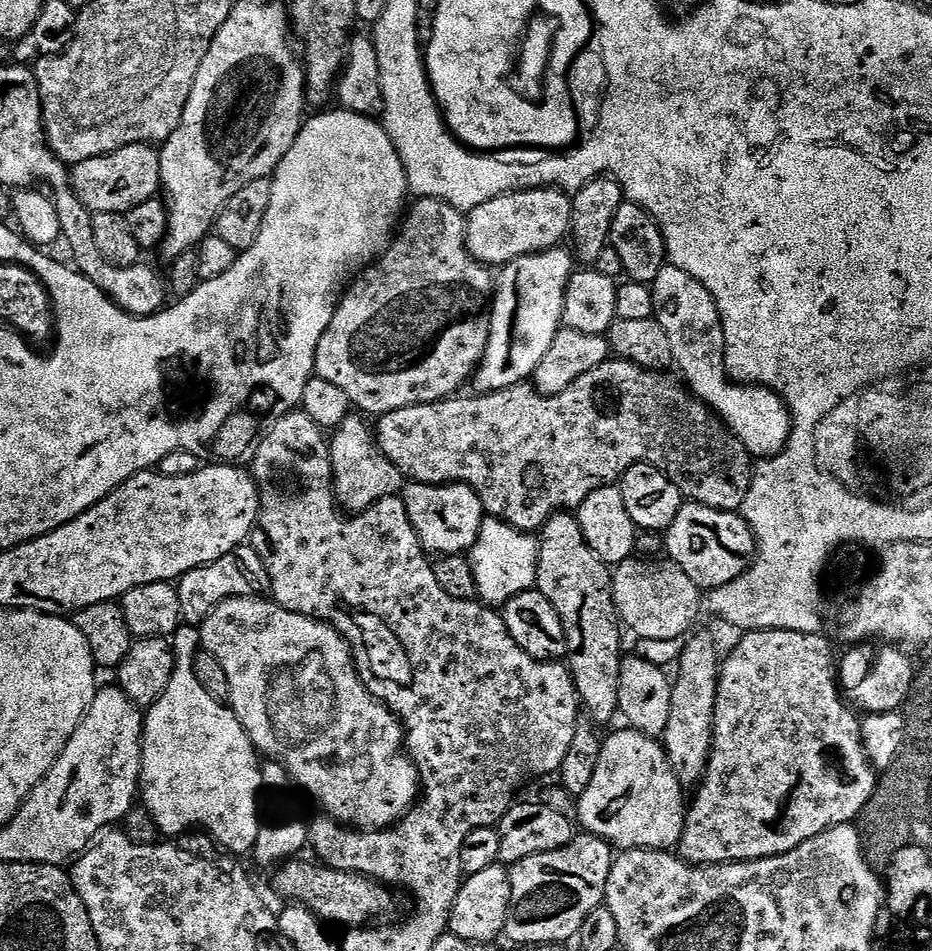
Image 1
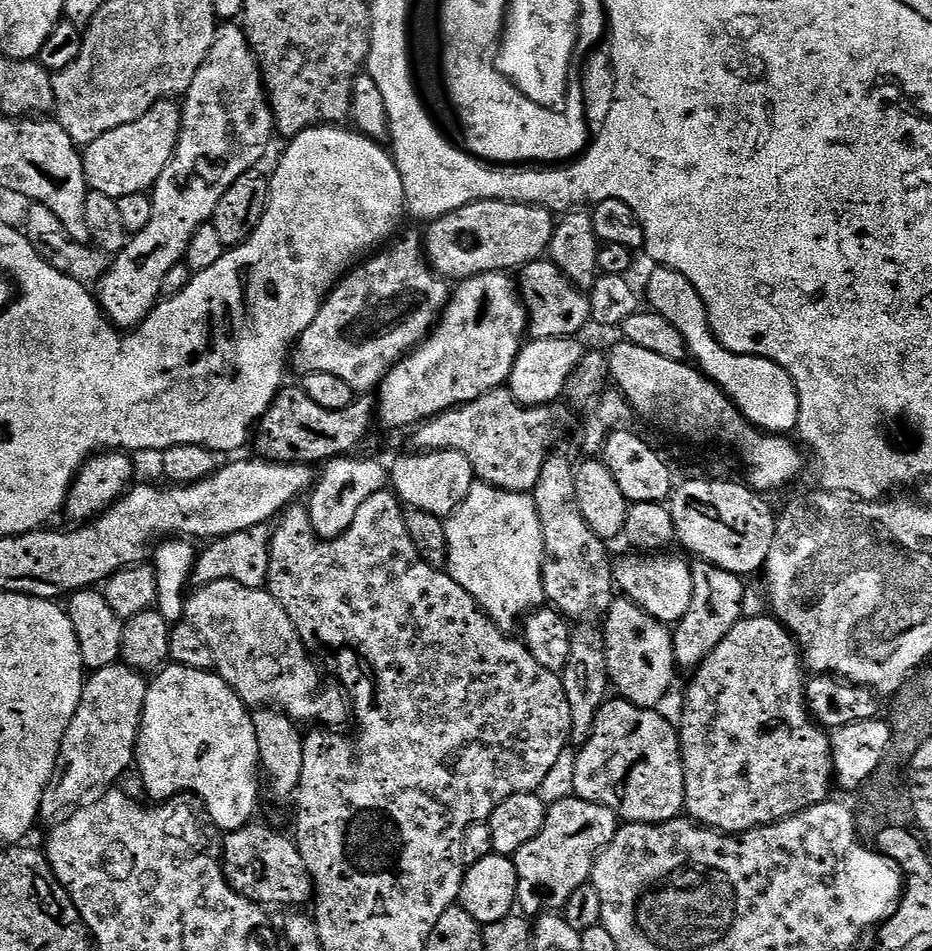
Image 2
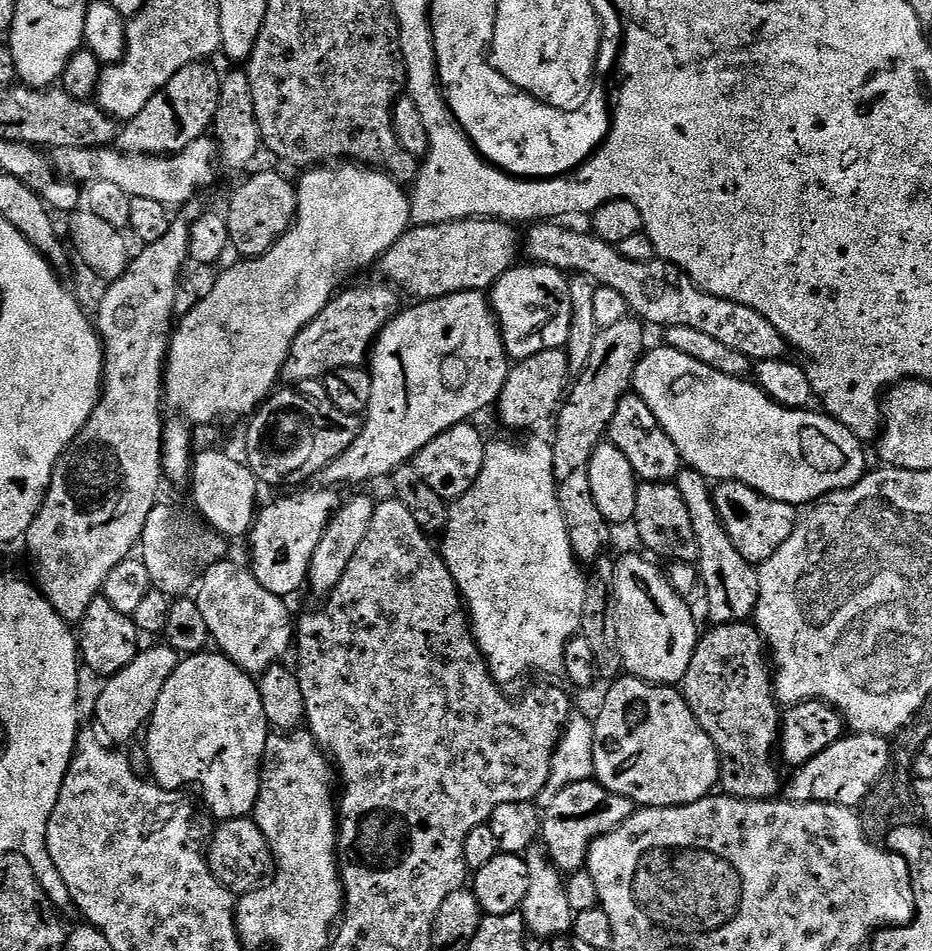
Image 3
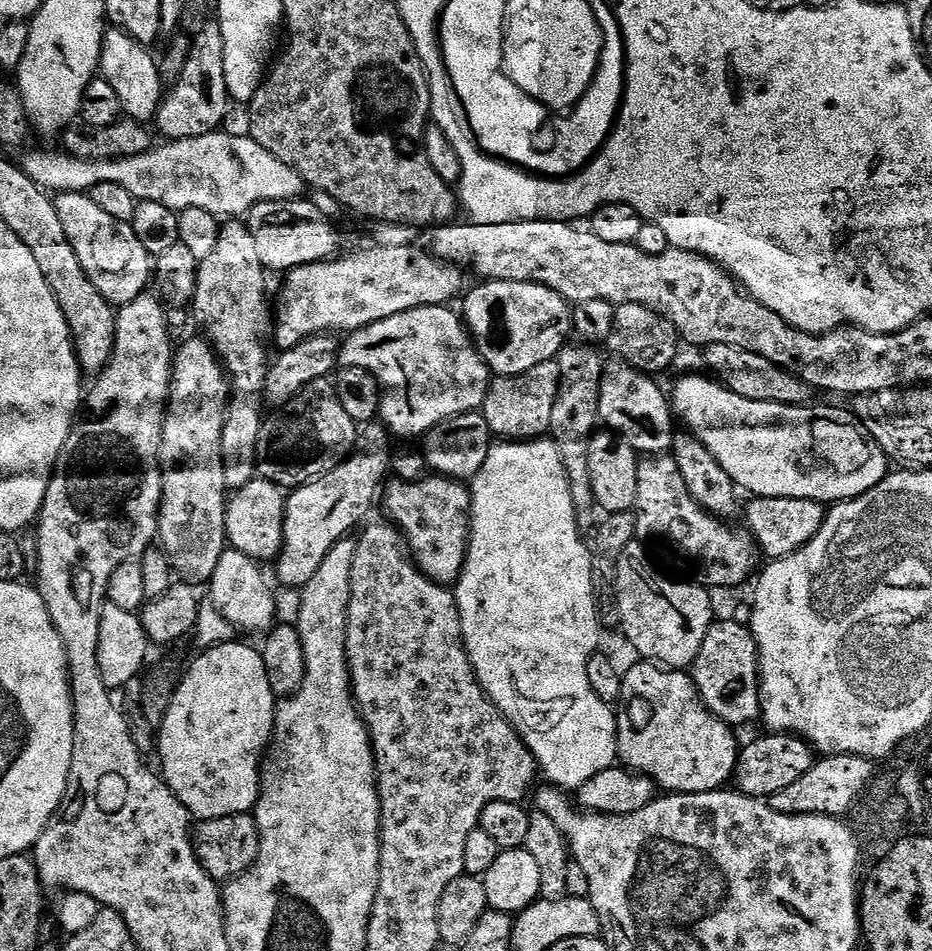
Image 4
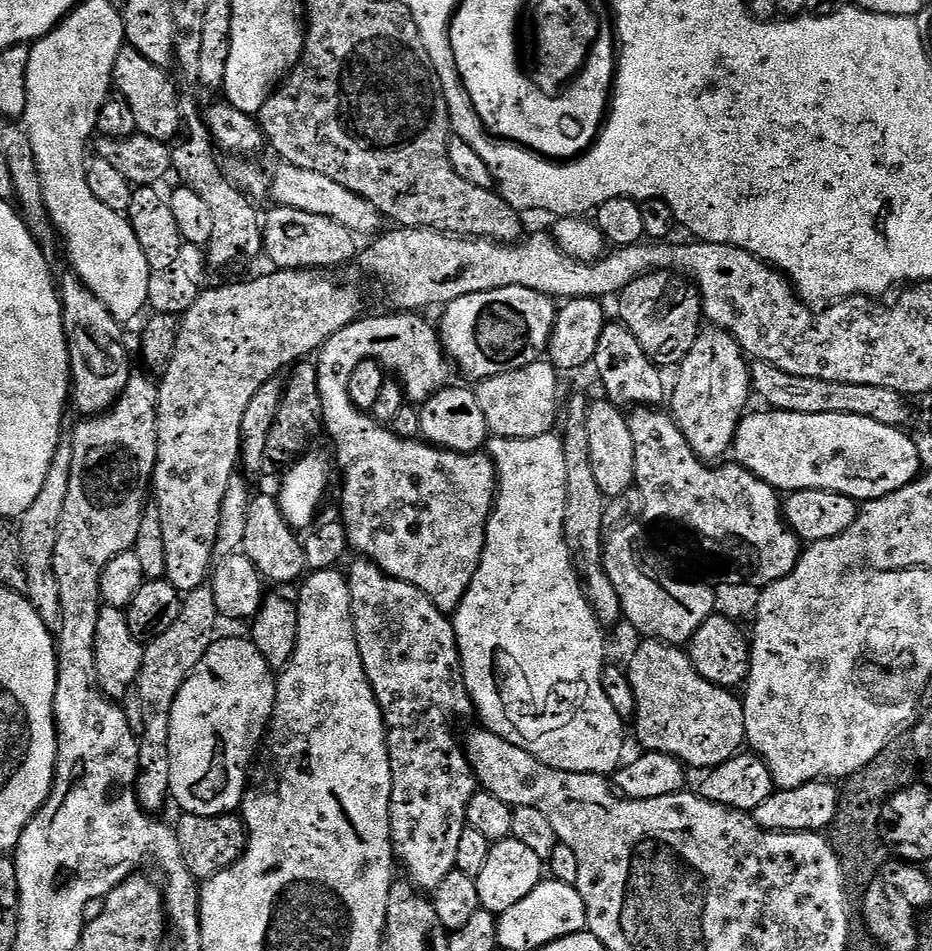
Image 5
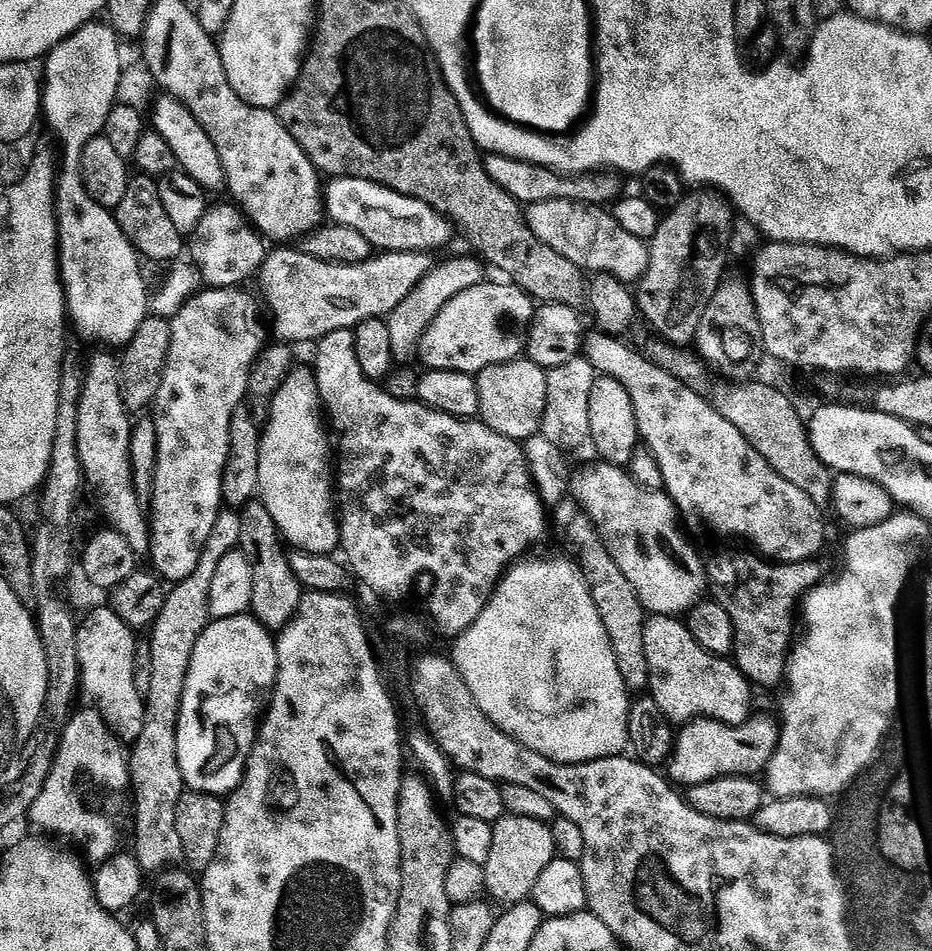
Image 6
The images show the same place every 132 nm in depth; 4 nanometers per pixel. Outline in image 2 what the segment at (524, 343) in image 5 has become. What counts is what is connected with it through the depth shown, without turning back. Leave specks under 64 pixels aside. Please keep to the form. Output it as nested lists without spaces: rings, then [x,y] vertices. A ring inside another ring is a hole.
[[[541,258],[528,264],[519,273],[518,291],[528,314],[527,335],[534,340],[546,338],[579,337],[580,331],[592,319],[589,297],[564,276],[558,266],[548,258]]]

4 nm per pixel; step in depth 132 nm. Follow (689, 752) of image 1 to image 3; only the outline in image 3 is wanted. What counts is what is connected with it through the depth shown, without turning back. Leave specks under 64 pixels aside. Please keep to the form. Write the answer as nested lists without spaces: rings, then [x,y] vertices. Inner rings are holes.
[[[684,470],[676,477],[674,483],[686,502],[686,510],[690,510],[690,522],[696,535],[698,549],[698,576],[702,581],[702,588],[708,591],[708,612],[712,615],[711,623],[719,626],[747,621],[750,614],[756,611],[760,593],[757,569],[734,546],[734,542],[720,523],[720,515],[716,512],[714,492],[710,487],[709,479],[696,471]]]

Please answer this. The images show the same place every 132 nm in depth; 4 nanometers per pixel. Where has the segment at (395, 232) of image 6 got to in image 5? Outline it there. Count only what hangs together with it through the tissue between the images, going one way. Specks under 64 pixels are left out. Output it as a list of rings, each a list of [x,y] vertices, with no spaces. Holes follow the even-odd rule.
[[[281,163],[279,167],[272,176],[272,185],[268,188],[273,205],[306,210],[306,214],[322,214],[322,218],[334,218],[334,222],[342,222],[342,226],[361,237],[371,237],[381,231],[380,211],[370,202],[366,202],[366,198],[346,190],[346,186],[338,186],[338,182],[334,182],[334,178],[326,178],[326,174],[314,174],[314,170],[302,170],[292,164]]]

